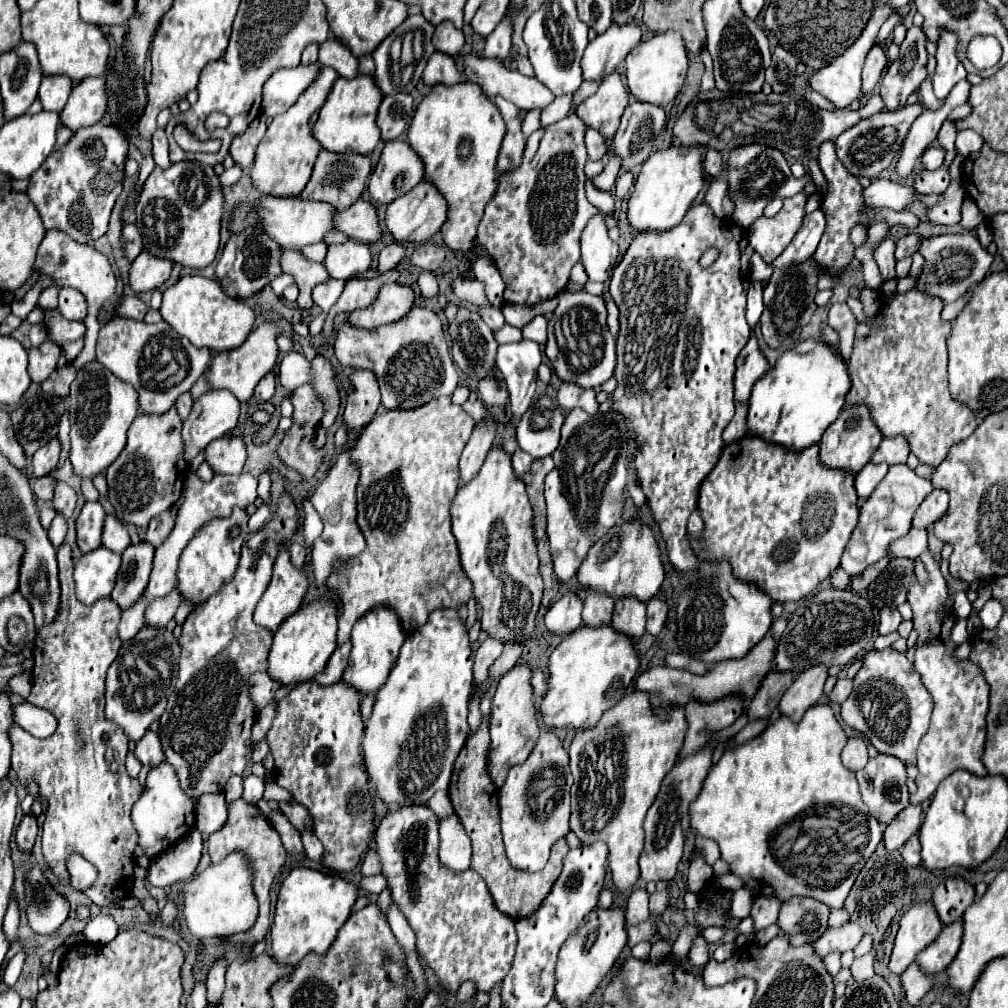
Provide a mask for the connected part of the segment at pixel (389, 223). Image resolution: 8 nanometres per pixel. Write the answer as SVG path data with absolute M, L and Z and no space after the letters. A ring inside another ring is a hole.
M420 181L410 193L398 197L392 201L386 209L386 231L392 235L394 241L404 243L404 241L414 241L414 243L424 243L428 241L434 233L440 231L442 223L446 219L446 199L440 195L440 191L426 181Z

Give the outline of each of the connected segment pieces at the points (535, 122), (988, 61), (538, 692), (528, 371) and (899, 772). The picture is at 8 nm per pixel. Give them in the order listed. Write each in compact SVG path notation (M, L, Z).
M535 109L532 111L529 111L526 114L526 117L522 123L522 132L526 138L528 138L533 132L538 130L540 125L540 115L542 110Z
M978 37L970 41L966 55L978 69L986 69L994 67L1000 61L1002 47L994 37Z
M536 669L536 671L532 673L532 689L534 689L536 701L540 701L542 695L546 693L546 677L544 677L544 673L542 673L540 669Z
M518 341L518 343L506 343L506 345L498 345L498 351L496 351L496 367L502 371L504 375L504 381L508 385L508 391L510 391L510 409L512 409L512 419L510 423L506 423L506 429L504 429L504 435L502 435L502 449L512 457L516 447L518 447L518 441L516 441L516 425L518 421L522 419L522 415L528 411L530 403L532 403L532 395L534 395L534 389L536 389L536 373L538 373L538 367L542 363L542 353L540 353L540 347L538 343L534 341Z
M880 753L870 759L864 769L856 771L862 801L872 817L880 823L890 823L906 805L906 767L894 755Z

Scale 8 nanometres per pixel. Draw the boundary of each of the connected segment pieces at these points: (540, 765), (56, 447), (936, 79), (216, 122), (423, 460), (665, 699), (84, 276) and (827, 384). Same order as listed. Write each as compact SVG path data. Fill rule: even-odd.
M542 731L526 763L512 767L500 789L502 837L506 855L514 867L540 871L550 857L550 847L570 831L570 787L572 773L568 767L568 753L554 731Z
M52 439L50 443L46 443L46 445L32 457L32 475L34 475L34 477L48 475L48 473L56 467L58 455L60 455L60 443L58 443L58 439Z
M942 29L942 35L938 39L936 59L938 59L938 65L932 77L934 93L936 97L944 97L954 87L954 83L966 77L966 69L958 59L958 37L952 31Z
M213 112L208 117L208 123L205 123L205 127L208 131L212 131L213 128L226 128L229 126L229 118L222 114Z
M450 397L434 399L426 407L414 411L386 411L376 415L358 435L350 461L360 471L356 487L358 495L358 527L366 539L366 549L346 561L334 563L326 587L338 605L338 645L350 641L354 623L374 607L396 611L406 635L412 635L428 621L428 615L438 607L462 607L472 597L470 581L464 577L456 539L450 529L450 503L458 491L458 459L466 447L474 419L450 401Z
M766 633L766 637L746 657L718 661L708 667L710 671L706 675L678 671L678 669L670 669L666 665L652 667L636 679L636 689L650 695L652 707L666 707L666 705L684 707L690 699L698 699L702 703L712 703L712 701L718 701L718 699L724 699L730 695L738 695L738 697L742 697L742 701L750 701L756 695L756 691L760 689L762 679L772 671L774 655L776 655L776 639L772 633Z
M46 231L46 237L38 247L34 273L38 273L40 277L50 277L54 281L54 285L58 285L58 287L74 287L86 297L90 311L88 311L88 317L84 319L84 325L86 325L84 349L80 351L80 355L74 359L72 365L76 369L80 369L86 363L94 361L96 359L96 337L98 337L98 331L100 331L98 309L114 295L114 289L116 289L116 277L114 277L114 271L110 269L108 257L104 257L92 245L76 243L74 239L70 239L62 231Z
M802 341L786 351L776 367L754 385L746 415L748 435L792 451L818 445L824 431L838 419L848 389L848 365L842 357L834 355L822 341Z

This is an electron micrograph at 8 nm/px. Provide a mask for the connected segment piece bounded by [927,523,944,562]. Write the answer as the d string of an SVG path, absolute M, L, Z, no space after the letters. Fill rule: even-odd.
M934 523L930 525L930 527L927 528L927 531L928 531L928 536L929 536L928 537L929 549L932 551L932 554L934 555L934 557L936 557L936 559L938 559L938 561L941 562L942 560L941 551L944 546L944 543L933 535Z

